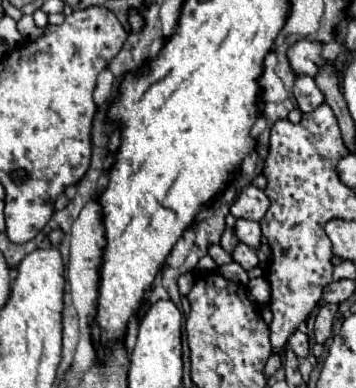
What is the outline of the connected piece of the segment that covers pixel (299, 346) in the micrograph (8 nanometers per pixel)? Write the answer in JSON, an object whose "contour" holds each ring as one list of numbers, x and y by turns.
{"contour":[[295,331,291,337,289,337,289,347,295,351,297,357,307,357,309,353,309,339,303,331]]}

